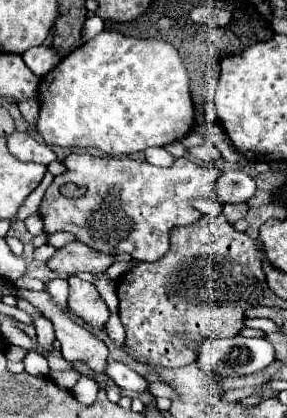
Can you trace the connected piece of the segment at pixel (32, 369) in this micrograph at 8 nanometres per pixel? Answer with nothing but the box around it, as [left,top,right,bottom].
[23,352,51,378]

